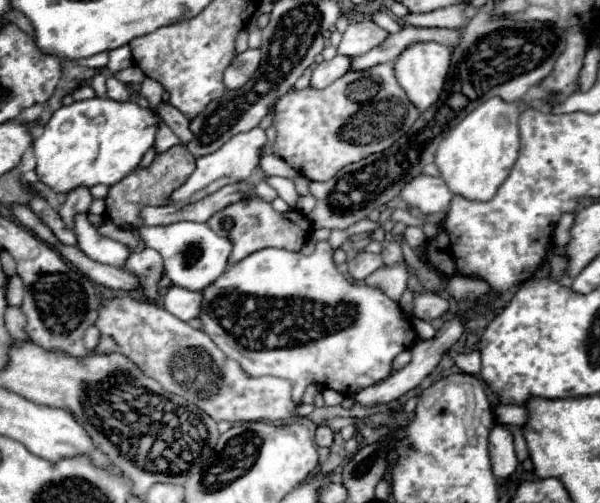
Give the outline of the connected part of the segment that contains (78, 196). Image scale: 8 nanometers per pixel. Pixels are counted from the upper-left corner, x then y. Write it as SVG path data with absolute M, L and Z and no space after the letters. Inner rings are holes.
M76 187L68 193L66 203L60 207L60 215L64 219L67 227L70 229L74 226L74 211L88 211L92 203L92 195L88 191L88 187Z

